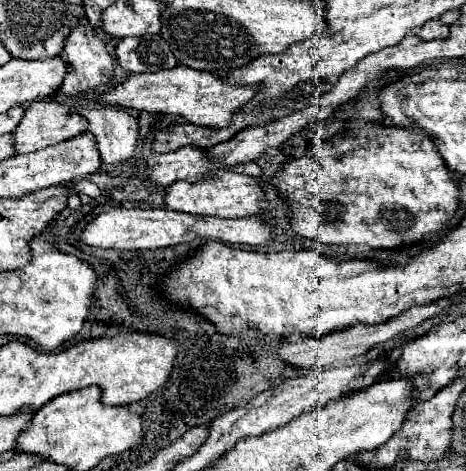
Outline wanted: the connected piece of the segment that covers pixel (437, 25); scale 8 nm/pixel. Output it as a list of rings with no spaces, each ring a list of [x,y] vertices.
[[[433,19],[433,21],[425,23],[425,25],[417,31],[417,35],[419,35],[421,39],[425,39],[425,41],[445,39],[445,37],[449,37],[449,27],[447,27],[445,23],[441,23],[439,19]]]

